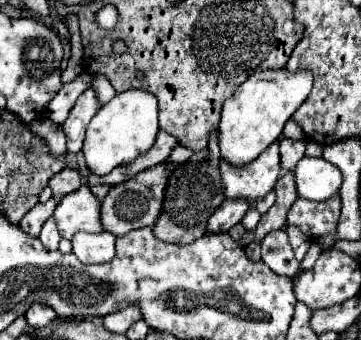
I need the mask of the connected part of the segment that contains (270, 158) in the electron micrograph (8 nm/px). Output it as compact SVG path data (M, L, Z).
M278 140L270 144L258 160L246 164L244 168L232 168L228 162L220 160L220 172L224 180L226 198L246 198L258 200L274 190L280 176L280 150Z

